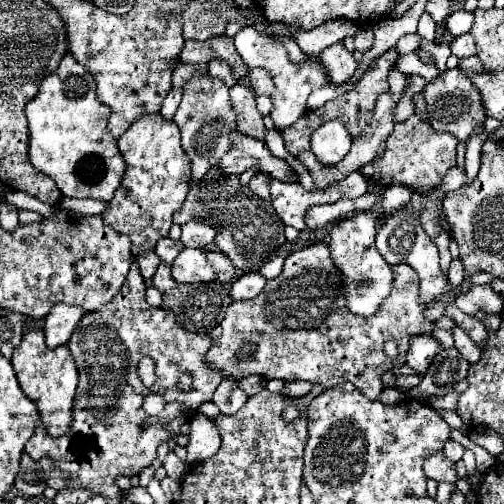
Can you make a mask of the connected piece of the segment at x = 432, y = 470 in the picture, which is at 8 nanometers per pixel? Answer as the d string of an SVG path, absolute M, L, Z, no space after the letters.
M444 452L434 454L424 462L424 474L436 482L450 482L450 484L456 484L460 478L456 472L456 464L448 460Z

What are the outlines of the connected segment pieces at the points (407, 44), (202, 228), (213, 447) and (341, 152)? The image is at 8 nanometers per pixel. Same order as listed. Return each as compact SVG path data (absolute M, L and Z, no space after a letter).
M406 34L406 36L402 36L402 38L398 40L398 44L396 44L398 54L412 54L412 52L416 52L418 48L420 48L420 36L418 36L418 34Z
M192 220L182 226L182 244L188 248L206 248L216 238L216 228L202 220Z
M196 414L190 422L190 442L188 442L188 464L202 462L218 452L220 436L214 420L204 414Z
M330 120L322 124L310 136L310 150L312 154L326 166L338 164L350 152L352 136L342 124L342 120Z

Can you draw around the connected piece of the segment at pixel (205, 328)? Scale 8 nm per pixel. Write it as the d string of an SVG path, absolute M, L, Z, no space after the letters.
M160 262L152 280L164 298L162 306L172 310L176 314L176 322L180 322L180 326L188 332L198 332L198 334L212 332L216 326L220 326L220 322L226 314L226 308L232 304L232 298L228 294L230 284L222 284L222 282L214 280L214 282L202 282L200 286L180 286L178 282L172 282L170 264L166 264L166 262Z

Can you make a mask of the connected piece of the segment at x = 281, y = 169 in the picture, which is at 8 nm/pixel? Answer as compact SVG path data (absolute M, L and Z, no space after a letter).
M236 128L230 134L230 150L220 158L218 168L228 176L240 176L246 170L256 170L270 174L280 182L298 182L290 164L272 156L264 140L244 136Z

